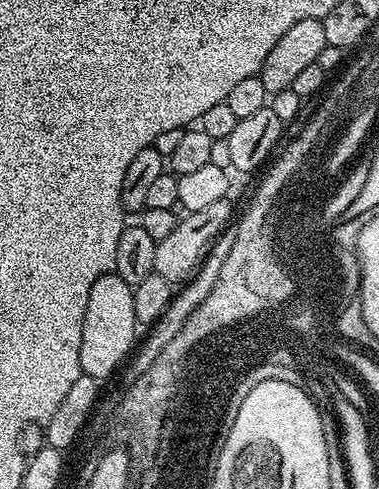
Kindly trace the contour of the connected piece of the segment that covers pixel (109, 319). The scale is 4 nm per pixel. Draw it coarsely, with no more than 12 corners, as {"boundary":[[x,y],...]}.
{"boundary":[[100,275],[86,301],[80,369],[105,381],[136,343],[134,293]]}

